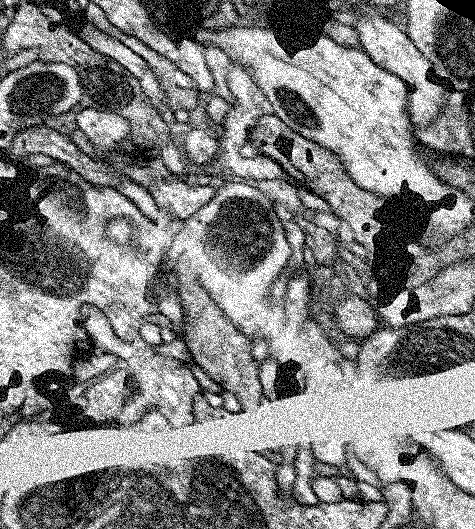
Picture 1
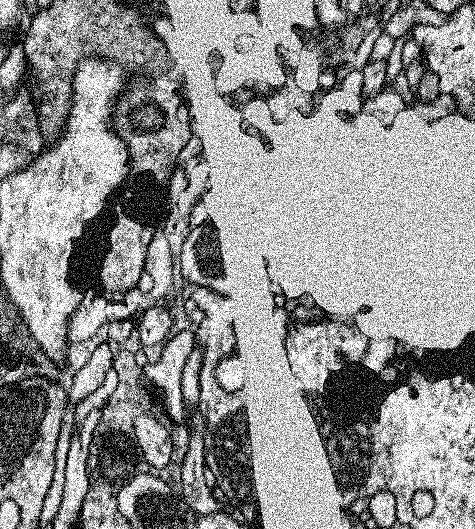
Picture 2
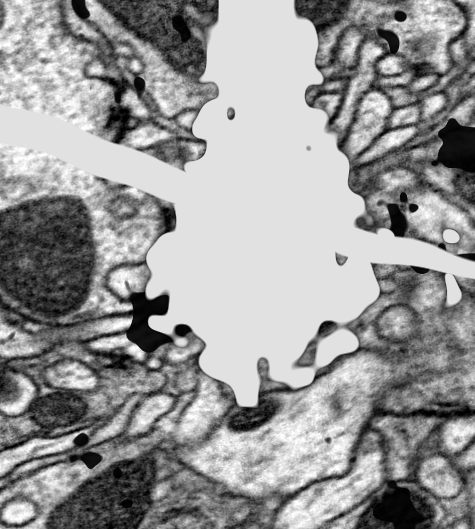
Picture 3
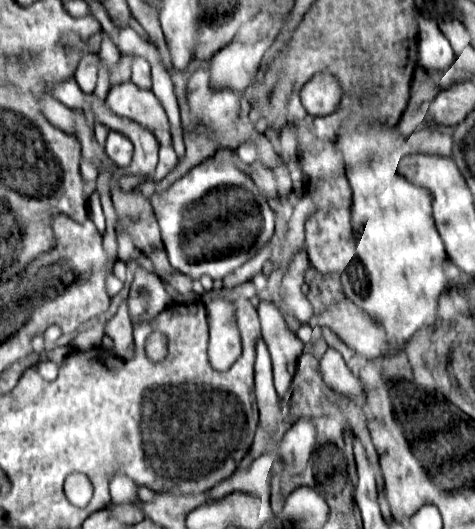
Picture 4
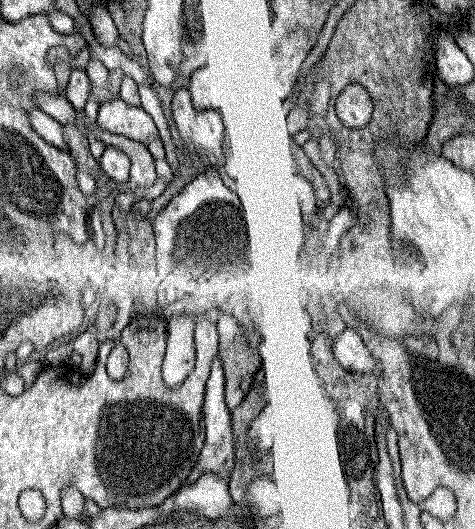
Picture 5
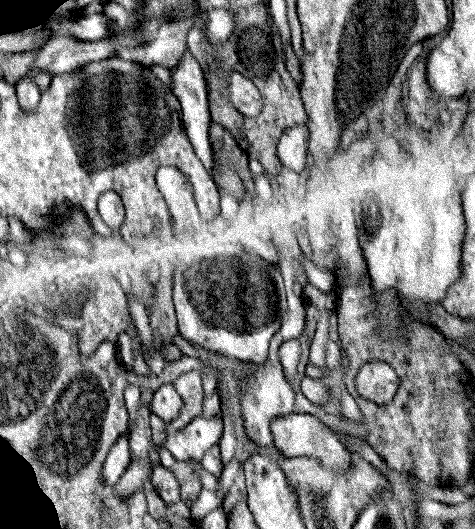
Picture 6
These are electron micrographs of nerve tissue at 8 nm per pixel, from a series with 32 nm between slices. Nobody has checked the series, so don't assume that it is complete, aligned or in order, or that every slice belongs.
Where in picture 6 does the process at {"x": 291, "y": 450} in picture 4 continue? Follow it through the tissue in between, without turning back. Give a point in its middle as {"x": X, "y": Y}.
{"x": 245, "y": 97}

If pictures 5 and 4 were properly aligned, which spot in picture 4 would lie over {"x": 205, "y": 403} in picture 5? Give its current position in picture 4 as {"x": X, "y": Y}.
{"x": 255, "y": 386}

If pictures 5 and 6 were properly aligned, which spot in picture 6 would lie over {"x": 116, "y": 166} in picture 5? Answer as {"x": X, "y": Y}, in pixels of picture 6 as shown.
{"x": 165, "y": 399}

